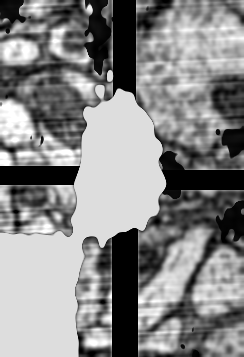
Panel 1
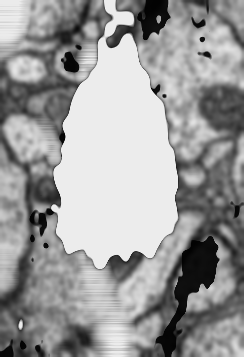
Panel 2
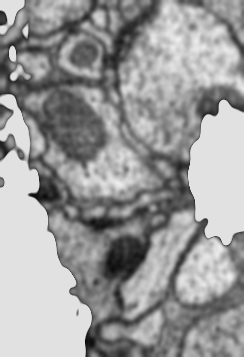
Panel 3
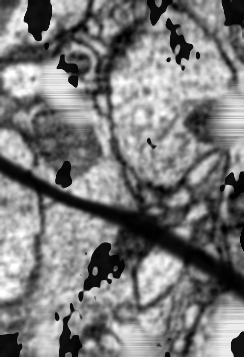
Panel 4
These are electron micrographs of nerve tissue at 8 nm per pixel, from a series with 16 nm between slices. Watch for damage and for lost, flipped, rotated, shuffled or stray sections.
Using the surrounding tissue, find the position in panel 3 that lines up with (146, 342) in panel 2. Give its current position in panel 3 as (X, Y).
(148, 338)

